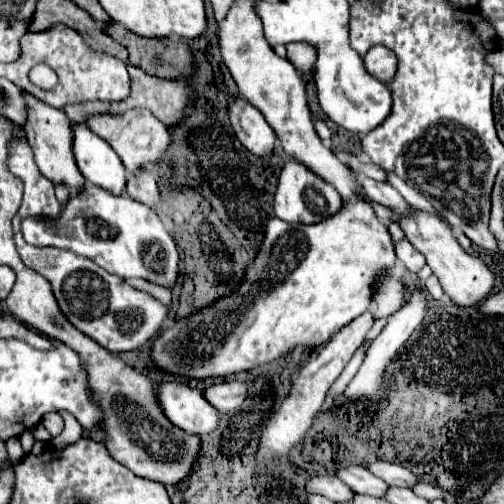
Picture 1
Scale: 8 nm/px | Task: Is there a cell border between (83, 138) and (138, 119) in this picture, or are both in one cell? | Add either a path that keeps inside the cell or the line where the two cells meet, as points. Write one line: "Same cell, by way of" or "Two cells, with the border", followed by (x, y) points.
Two cells, with the border (84, 124), (90, 127), (96, 135), (99, 135), (99, 138), (107, 141), (118, 156)

